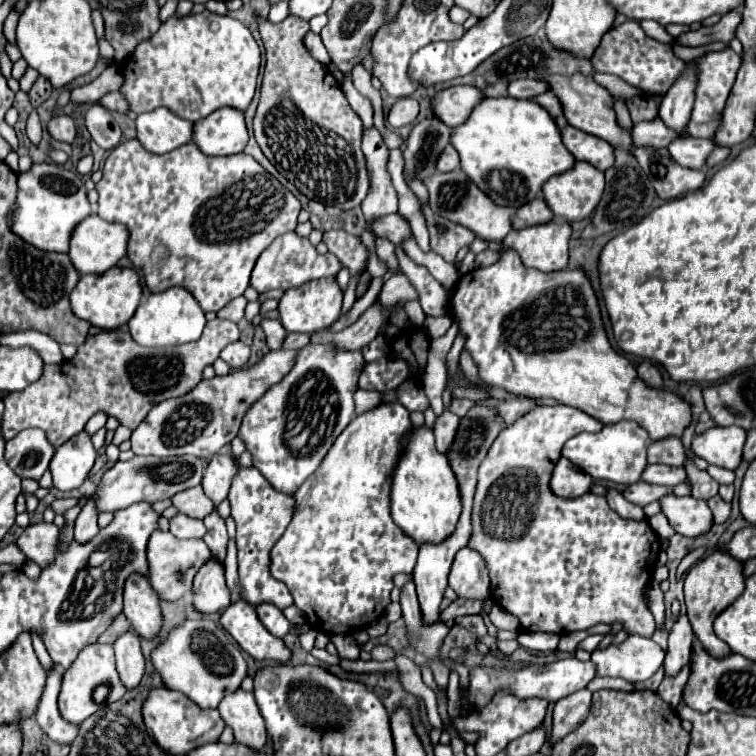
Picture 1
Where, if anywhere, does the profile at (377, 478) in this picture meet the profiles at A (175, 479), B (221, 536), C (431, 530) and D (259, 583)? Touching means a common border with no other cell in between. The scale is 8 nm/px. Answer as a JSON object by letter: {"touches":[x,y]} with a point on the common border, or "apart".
{"A":"apart","B":"apart","C":{"touches":[389,494]},"D":{"touches":[271,550]}}

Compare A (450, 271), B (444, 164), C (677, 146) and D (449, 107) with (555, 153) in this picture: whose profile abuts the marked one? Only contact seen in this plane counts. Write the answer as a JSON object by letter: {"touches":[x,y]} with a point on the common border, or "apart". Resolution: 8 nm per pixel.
{"A":"apart","B":{"touches":[457,153]},"C":"apart","D":{"touches":[469,114]}}

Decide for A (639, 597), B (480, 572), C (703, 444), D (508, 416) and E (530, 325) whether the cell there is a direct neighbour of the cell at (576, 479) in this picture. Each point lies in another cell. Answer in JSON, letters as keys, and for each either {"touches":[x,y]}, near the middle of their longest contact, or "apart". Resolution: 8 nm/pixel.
{"A":{"touches":[555,493]},"B":"apart","C":"apart","D":"apart","E":"apart"}

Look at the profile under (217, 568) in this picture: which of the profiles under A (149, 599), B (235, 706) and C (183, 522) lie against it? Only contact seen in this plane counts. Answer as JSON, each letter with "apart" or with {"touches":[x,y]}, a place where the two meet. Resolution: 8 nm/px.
{"A":"apart","B":"apart","C":"apart"}

